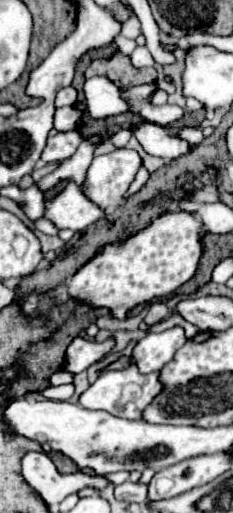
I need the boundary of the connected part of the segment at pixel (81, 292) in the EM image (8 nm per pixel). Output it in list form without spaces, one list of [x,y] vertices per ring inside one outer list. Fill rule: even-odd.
[[[169,210],[163,216],[159,216],[151,226],[145,230],[137,232],[135,236],[127,238],[125,242],[119,244],[109,244],[105,246],[93,260],[89,260],[75,276],[67,278],[65,286],[71,298],[87,302],[89,306],[107,306],[115,318],[125,318],[127,312],[143,302],[151,302],[153,298],[165,298],[173,294],[181,284],[185,284],[191,276],[195,276],[199,258],[201,258],[201,236],[205,234],[203,222],[195,218],[189,212],[183,210]]]

